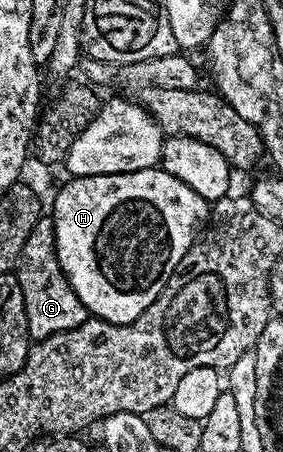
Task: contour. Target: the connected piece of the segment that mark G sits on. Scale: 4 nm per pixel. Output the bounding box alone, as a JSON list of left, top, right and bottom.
[16,215,90,342]

